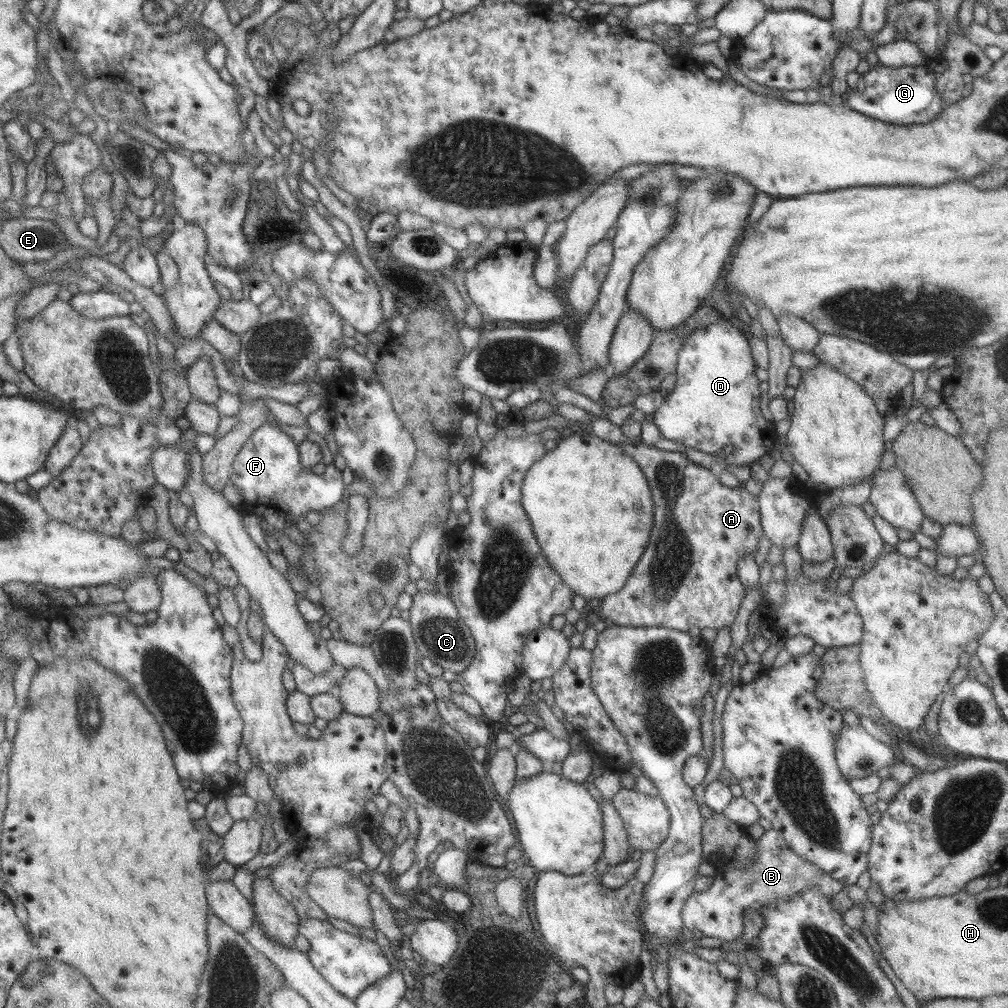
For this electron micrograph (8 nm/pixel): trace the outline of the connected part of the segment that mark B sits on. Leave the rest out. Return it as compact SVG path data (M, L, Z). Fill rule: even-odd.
M773 828L765 830L755 840L754 858L740 868L727 865L713 876L711 885L705 891L694 891L683 905L681 918L683 926L689 930L699 930L704 936L735 940L743 930L742 912L745 909L763 910L762 906L778 901L793 893L801 893L807 887L815 887L822 895L831 898L841 891L843 884L831 878L830 874L797 856L785 842L781 834Z

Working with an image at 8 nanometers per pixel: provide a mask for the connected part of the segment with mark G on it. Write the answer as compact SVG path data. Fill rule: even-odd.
M875 64L867 73L859 76L855 90L847 94L845 106L887 124L927 124L944 107L941 97L935 93L937 73L937 68L929 64L899 68Z

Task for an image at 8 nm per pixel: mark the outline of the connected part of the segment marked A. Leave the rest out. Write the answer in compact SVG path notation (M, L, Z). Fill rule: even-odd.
M623 442L619 445L621 450L633 459L633 462L641 469L644 474L647 486L650 490L650 497L653 503L653 526L651 526L651 536L649 536L649 542L645 546L645 552L641 554L639 562L635 564L627 584L621 588L618 592L611 595L604 596L601 602L601 608L599 611L603 618L610 620L613 625L625 625L638 627L663 627L681 632L687 632L690 626L697 627L698 629L710 628L710 629L723 629L730 627L733 620L737 617L739 606L742 602L742 598L746 593L746 590L741 587L736 574L736 563L741 557L749 554L755 555L759 539L763 536L762 526L760 525L760 514L758 511L758 500L755 495L751 495L745 489L736 487L727 487L719 483L718 475L715 470L707 469L703 466L694 464L691 460L688 460L685 456L679 452L672 452L667 450L660 450L657 447L645 446L641 442L626 443Z

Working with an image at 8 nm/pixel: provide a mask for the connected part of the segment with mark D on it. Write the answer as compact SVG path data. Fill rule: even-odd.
M722 319L715 324L709 324L707 326L702 326L701 328L696 328L687 339L683 342L683 347L679 349L677 353L676 360L676 371L674 375L676 376L674 389L671 391L669 396L666 396L662 403L655 409L653 413L652 423L657 427L659 434L665 440L673 440L673 442L679 442L687 448L693 448L699 450L699 452L704 452L705 454L711 454L713 456L720 456L723 458L724 462L728 464L734 464L735 466L749 466L752 462L755 462L757 458L767 454L769 443L764 443L765 438L772 438L773 424L761 415L759 411L759 391L757 377L753 374L753 368L756 367L752 356L750 355L750 347L748 344L747 334L741 333L740 328L735 328L732 322L727 319ZM734 446L735 451L730 451L729 448Z

